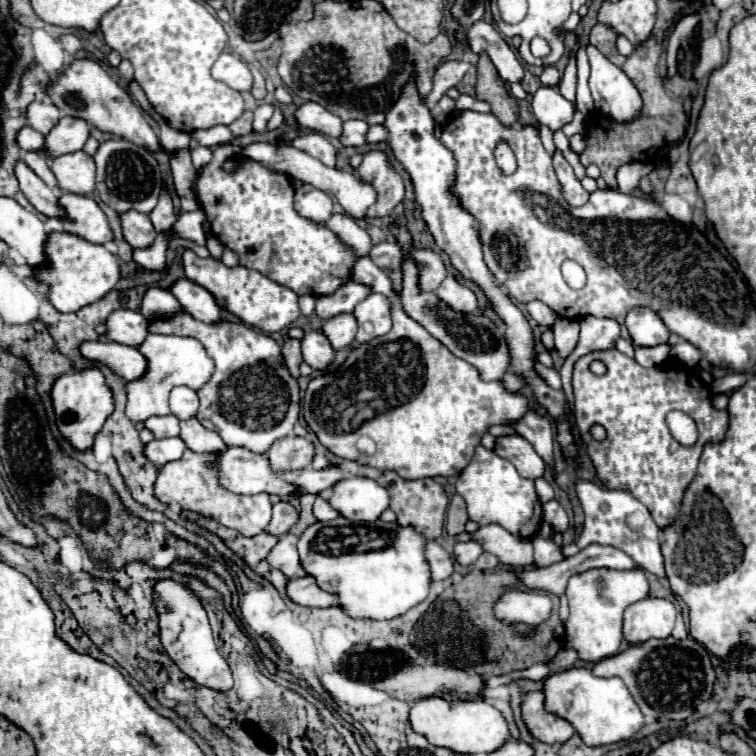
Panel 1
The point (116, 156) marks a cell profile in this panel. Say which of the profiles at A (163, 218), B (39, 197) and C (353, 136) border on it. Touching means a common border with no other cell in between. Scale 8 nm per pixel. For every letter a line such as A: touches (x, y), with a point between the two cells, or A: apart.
A: touches (157, 202)
B: apart
C: apart

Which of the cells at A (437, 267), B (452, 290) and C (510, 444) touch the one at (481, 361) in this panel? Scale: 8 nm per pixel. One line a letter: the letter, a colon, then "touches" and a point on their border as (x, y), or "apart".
A: touches (418, 276)
B: touches (451, 307)
C: apart

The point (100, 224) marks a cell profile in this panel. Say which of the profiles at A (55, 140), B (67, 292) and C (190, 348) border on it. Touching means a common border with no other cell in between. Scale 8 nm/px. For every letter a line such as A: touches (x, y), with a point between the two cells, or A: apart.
A: apart
B: touches (85, 239)
C: apart

